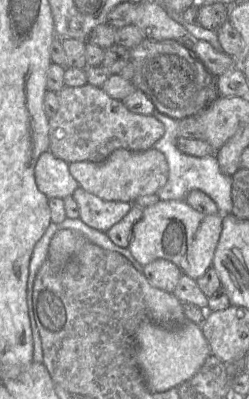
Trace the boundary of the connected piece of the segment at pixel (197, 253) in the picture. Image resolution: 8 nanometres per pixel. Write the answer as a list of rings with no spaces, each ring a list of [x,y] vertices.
[[[159,200],[143,208],[142,217],[132,228],[128,249],[142,266],[155,259],[165,259],[173,262],[182,274],[197,280],[212,266],[223,216],[200,213],[185,200]]]

